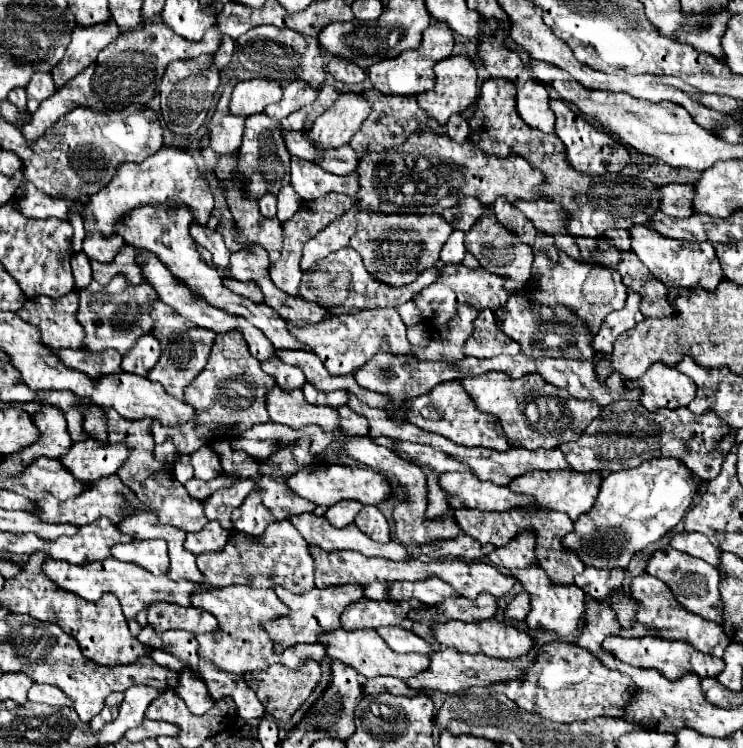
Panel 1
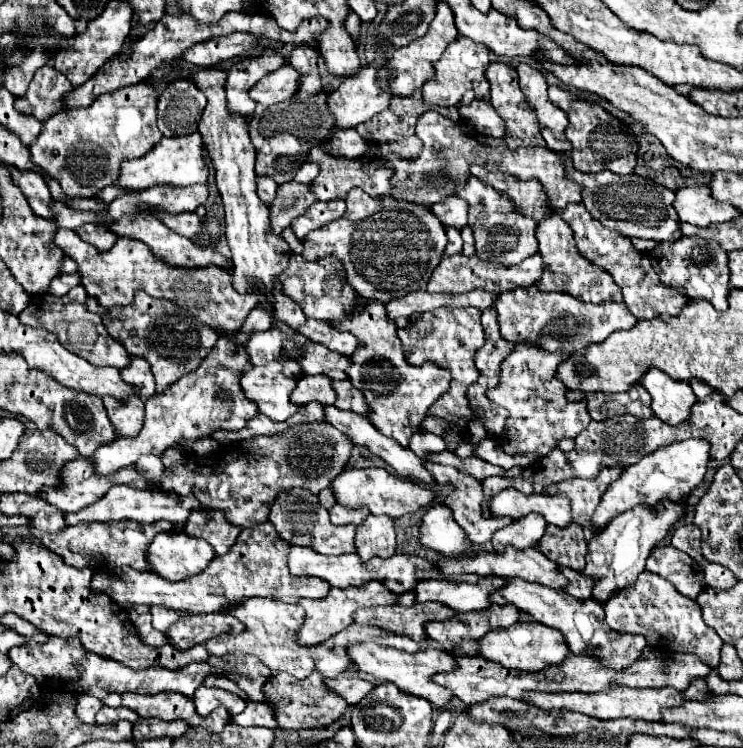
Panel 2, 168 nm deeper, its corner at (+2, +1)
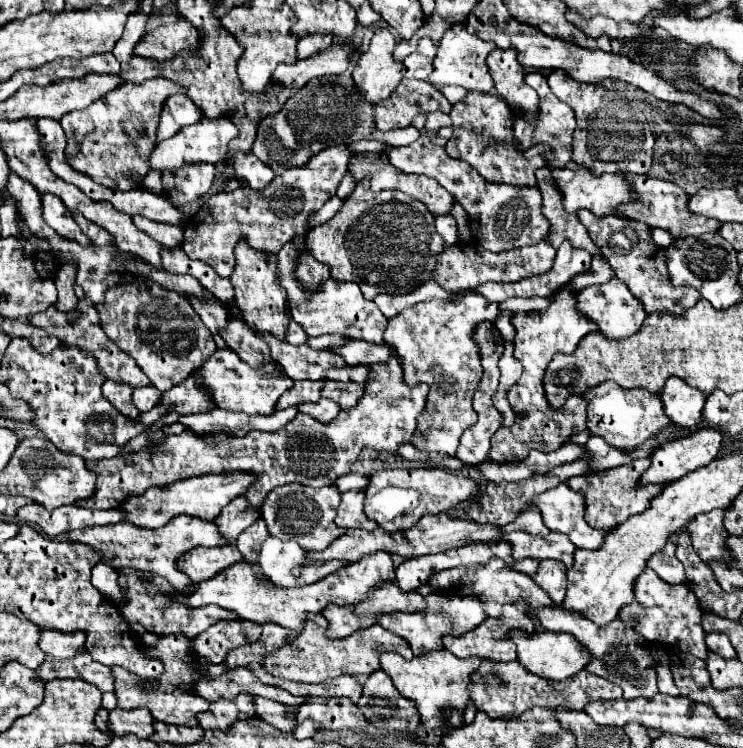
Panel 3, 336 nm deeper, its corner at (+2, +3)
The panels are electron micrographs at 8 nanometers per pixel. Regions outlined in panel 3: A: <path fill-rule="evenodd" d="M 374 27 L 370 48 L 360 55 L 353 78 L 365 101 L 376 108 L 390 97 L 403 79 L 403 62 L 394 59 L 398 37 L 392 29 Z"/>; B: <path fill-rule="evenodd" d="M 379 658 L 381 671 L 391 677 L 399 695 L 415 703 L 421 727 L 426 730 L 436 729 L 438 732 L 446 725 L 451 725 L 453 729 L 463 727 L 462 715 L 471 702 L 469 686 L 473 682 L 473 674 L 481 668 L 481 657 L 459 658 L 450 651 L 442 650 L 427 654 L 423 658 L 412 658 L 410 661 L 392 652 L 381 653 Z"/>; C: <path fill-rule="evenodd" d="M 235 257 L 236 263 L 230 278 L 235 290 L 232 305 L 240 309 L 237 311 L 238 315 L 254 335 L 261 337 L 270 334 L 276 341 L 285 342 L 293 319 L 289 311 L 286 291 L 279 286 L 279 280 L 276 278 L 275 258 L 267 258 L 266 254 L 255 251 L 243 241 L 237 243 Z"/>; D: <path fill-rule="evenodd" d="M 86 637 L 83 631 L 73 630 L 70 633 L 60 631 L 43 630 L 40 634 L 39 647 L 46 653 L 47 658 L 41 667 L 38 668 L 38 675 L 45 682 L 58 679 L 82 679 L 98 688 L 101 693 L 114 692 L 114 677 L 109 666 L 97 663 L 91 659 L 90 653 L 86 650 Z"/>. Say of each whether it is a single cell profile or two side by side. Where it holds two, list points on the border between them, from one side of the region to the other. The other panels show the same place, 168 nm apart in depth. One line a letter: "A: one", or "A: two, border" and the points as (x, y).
A: one
B: one
C: one
D: two, border (85, 650), (80, 650), (68, 659), (56, 659), (52, 656), (47, 656)

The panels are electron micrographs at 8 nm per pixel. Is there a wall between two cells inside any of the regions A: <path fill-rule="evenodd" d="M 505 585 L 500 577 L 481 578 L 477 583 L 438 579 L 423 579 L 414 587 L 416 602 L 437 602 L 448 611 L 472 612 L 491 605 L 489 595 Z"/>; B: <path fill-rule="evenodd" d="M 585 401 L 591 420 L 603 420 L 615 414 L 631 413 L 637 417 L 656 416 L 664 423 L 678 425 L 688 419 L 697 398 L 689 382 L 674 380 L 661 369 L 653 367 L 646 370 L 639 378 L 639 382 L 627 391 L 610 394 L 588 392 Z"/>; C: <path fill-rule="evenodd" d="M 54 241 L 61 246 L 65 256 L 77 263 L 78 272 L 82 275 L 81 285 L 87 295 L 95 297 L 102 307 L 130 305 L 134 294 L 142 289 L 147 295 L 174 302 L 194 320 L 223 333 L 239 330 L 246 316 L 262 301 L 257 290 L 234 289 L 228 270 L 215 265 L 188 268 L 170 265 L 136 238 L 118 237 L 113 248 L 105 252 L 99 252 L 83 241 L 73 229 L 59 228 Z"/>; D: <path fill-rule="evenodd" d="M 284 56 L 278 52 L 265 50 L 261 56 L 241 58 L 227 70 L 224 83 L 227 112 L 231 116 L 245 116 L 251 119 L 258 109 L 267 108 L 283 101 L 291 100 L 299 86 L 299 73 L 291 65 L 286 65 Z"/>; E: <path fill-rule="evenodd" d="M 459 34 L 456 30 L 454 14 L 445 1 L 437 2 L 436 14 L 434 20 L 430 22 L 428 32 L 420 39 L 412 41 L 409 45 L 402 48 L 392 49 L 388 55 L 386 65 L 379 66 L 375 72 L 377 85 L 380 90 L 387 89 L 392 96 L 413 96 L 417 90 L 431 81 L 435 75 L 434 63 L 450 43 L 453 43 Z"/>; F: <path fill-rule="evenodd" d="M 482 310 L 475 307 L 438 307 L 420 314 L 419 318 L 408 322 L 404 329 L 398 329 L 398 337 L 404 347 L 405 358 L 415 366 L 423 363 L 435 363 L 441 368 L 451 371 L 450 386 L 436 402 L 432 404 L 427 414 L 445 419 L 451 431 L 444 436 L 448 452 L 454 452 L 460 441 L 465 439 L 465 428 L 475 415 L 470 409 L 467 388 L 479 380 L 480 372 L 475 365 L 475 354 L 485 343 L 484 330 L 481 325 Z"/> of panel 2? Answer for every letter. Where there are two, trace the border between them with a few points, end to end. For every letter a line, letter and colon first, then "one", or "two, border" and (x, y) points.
A: one
B: two, border (638, 382), (650, 396), (650, 407), (654, 415)
C: one
D: two, border (284, 64), (262, 76), (247, 91), (247, 95), (259, 107)
E: one
F: one

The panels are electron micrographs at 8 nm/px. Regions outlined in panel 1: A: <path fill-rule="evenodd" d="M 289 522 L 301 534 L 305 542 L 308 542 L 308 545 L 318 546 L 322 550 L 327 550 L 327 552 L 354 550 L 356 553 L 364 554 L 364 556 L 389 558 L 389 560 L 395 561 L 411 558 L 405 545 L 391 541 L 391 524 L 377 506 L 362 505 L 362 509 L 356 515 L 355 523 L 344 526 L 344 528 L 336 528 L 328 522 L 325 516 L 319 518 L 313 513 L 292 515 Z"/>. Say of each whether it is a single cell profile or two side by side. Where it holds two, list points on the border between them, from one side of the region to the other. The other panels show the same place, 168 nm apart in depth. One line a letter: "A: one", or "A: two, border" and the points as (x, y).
A: two, border (355, 523), (361, 531), (376, 541), (383, 543), (391, 541)

